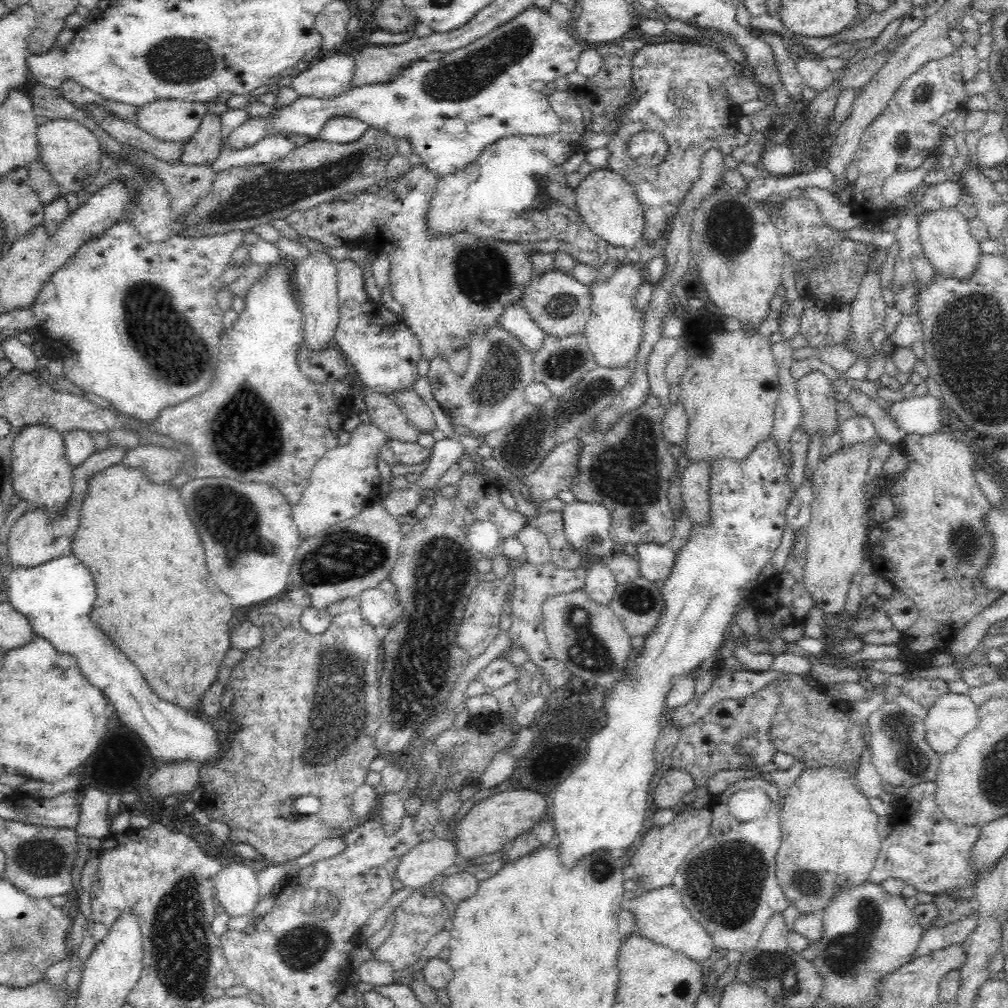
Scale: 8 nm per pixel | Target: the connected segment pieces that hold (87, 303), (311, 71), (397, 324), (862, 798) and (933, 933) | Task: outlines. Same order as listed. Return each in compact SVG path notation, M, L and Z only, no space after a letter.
M118 221L104 230L102 234L94 235L86 240L62 266L58 266L56 272L52 272L52 276L44 282L44 286L40 288L40 292L36 295L36 300L31 306L34 316L37 318L37 326L41 330L45 330L50 340L58 342L58 348L52 350L52 354L54 354L54 359L61 358L63 360L65 377L80 389L94 392L94 394L106 398L116 410L132 418L143 420L143 422L154 420L156 414L166 406L174 406L174 403L184 402L187 398L204 392L213 381L219 360L220 335L223 332L223 310L218 306L216 290L212 285L229 266L231 256L238 249L238 244L242 244L244 240L244 234L243 230L231 230L224 232L224 234L198 237L183 237L174 234L164 244L151 244L145 242L135 226L126 221Z
M341 50L328 58L317 58L304 71L298 71L291 86L299 96L332 100L353 90L356 56Z
M352 260L337 262L337 295L339 316L334 330L333 344L342 351L347 362L358 372L370 390L390 394L412 388L418 376L416 364L423 357L420 341L414 336L401 315L392 313L379 303L374 303L364 289L363 271Z
M852 762L852 764L834 764L834 766L818 766L816 768L805 768L800 776L794 781L794 784L789 788L788 794L783 800L783 806L779 811L779 823L782 831L782 844L776 855L776 876L784 894L789 902L793 902L799 912L821 912L824 906L828 906L828 902L836 896L836 892L844 886L860 886L869 882L868 874L874 866L876 856L880 852L881 838L878 835L876 825L878 824L878 814L870 807L868 797L857 787L857 770L860 762Z
M976 911L958 922L943 927L930 927L923 932L916 950L912 952L912 959L921 957L938 949L950 945L960 945L964 938L974 930L976 924Z

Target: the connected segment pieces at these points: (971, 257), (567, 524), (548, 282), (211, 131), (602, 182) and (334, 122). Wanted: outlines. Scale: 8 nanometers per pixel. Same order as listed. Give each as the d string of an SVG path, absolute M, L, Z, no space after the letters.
M956 207L921 213L918 232L925 257L932 263L937 274L947 274L959 281L972 276L982 252L978 241L969 231L966 218Z
M574 500L560 512L568 542L584 558L606 559L619 548L608 534L612 519L606 507Z
M549 270L539 276L534 274L520 298L524 310L536 321L544 334L556 338L566 338L583 332L591 316L591 302L588 286L578 282L570 273L559 270Z
M207 114L198 131L188 140L180 162L184 164L212 164L221 150L220 117Z
M599 168L586 175L575 189L577 210L586 226L607 244L638 248L646 227L644 212L632 185L623 175Z
M335 115L324 122L319 139L327 142L350 143L364 135L367 124L352 115Z

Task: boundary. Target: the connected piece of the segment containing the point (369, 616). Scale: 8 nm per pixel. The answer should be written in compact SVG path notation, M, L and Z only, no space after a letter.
M378 587L368 588L357 600L363 618L374 628L382 625L392 627L401 616L402 608L392 591L386 593Z

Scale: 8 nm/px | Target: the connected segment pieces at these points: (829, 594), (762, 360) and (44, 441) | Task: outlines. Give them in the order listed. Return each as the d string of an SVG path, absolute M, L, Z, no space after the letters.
M876 434L876 438L852 446L841 444L835 452L820 456L812 472L814 498L811 519L805 528L808 546L804 585L822 613L835 615L844 611L852 575L874 573L872 562L861 554L870 529L864 518L867 506L864 498L870 452L883 441L896 448L896 444Z
M743 327L736 330L725 330L724 332L711 332L708 336L706 358L692 360L692 364L688 366L688 370L683 374L682 382L680 382L679 402L684 405L689 416L687 437L685 438L686 442L688 442L688 450L686 450L686 456L688 456L687 460L708 460L709 463L712 460L716 460L718 456L730 458L736 462L742 458L746 458L748 452L752 452L752 449L756 446L756 442L768 438L773 431L774 410L781 393L780 385L777 363L775 362L773 351L771 350L771 344L767 341L766 336L757 331L747 332Z
M36 422L22 426L12 444L11 485L21 500L30 500L34 506L48 510L62 510L73 490L73 467L65 453L64 435L55 428Z

